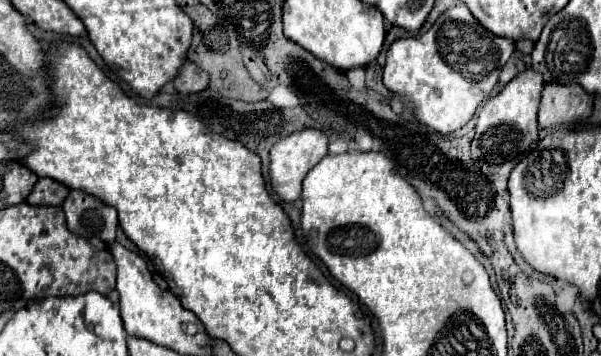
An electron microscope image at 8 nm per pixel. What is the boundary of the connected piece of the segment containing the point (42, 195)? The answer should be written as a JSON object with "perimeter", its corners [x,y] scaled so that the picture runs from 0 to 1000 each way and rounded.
{"perimeter":[[[68,500],[55,539],[48,545],[45,567],[58,573],[58,579],[98,579],[105,573],[108,551],[115,545],[115,528],[88,500]]]}

